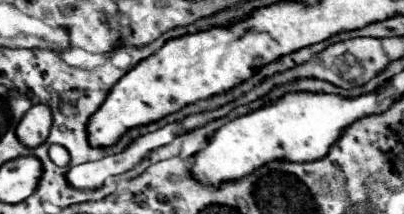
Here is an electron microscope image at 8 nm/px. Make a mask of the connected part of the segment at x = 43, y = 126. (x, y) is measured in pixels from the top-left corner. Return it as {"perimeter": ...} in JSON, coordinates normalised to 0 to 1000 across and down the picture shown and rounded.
{"perimeter":[[[84,491],[59,556],[50,565],[50,584],[40,593],[40,631],[45,650],[69,678],[69,687],[94,687],[114,659],[119,621],[129,593],[129,519],[124,491]]]}

